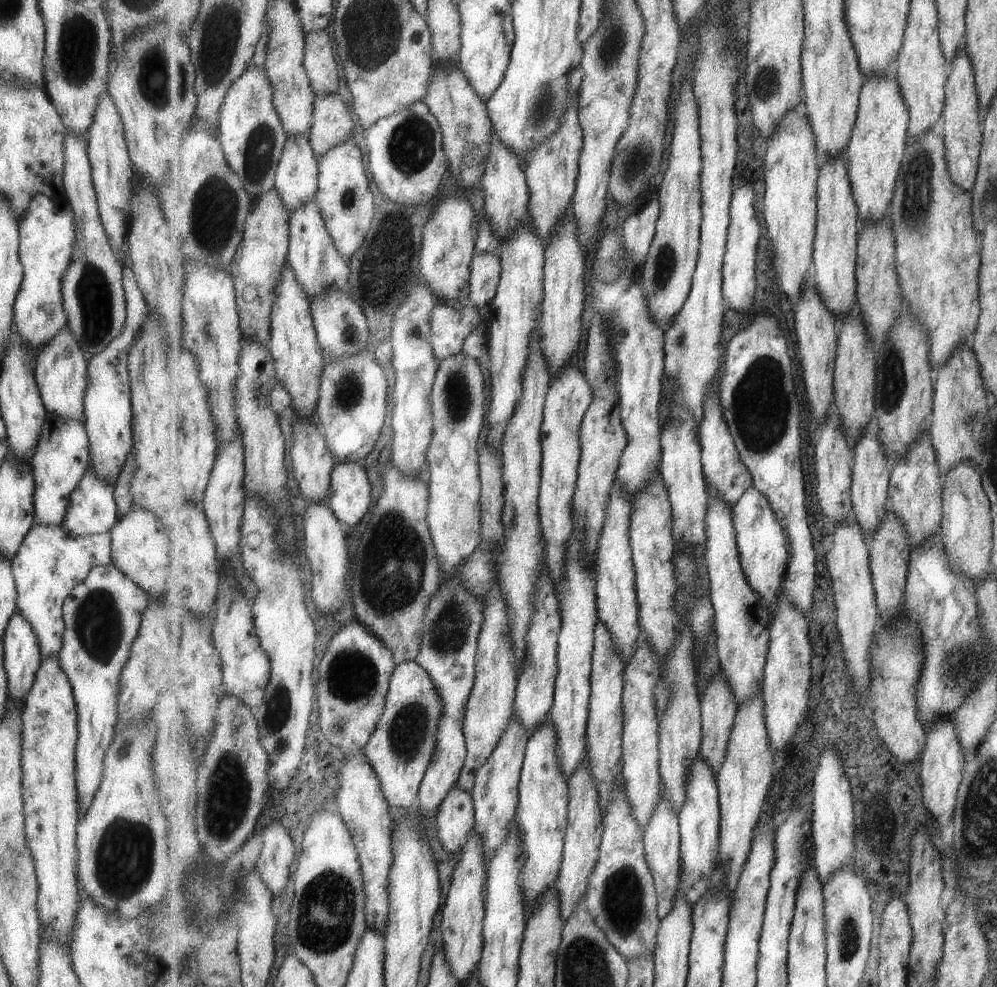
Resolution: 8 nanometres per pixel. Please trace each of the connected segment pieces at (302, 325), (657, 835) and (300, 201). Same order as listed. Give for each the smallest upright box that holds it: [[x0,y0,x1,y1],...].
[[268,262,325,421],[644,792,682,920],[276,136,318,214]]

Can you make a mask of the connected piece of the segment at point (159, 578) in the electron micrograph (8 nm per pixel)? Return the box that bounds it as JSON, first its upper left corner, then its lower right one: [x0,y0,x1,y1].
[109,508,170,599]

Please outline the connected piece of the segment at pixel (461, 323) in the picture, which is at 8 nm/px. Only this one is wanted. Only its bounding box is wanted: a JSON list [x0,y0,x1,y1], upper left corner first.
[431,303,480,361]

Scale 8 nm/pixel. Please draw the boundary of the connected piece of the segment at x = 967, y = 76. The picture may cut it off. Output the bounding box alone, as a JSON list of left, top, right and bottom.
[940,49,981,193]

